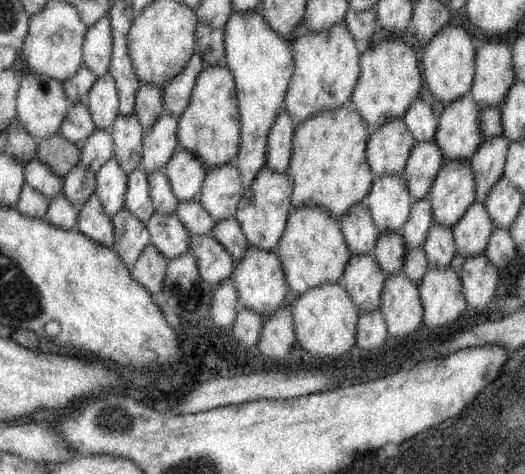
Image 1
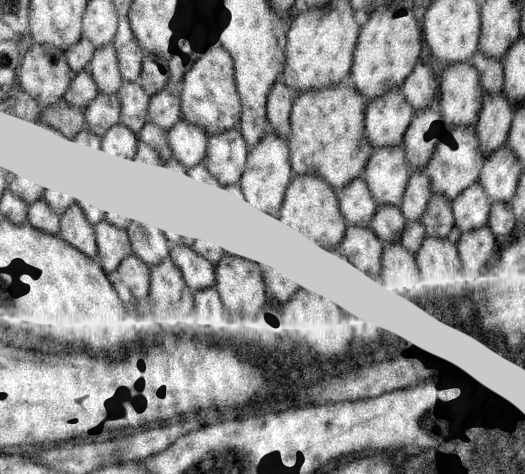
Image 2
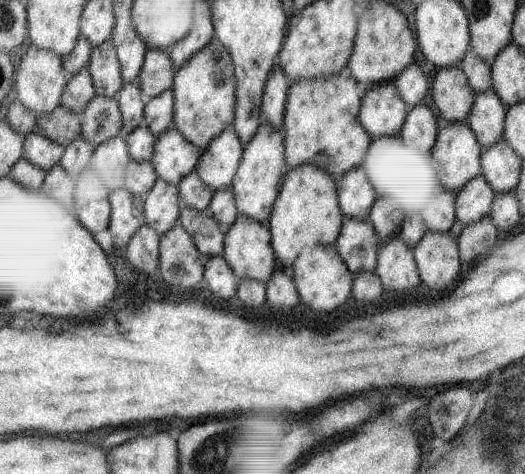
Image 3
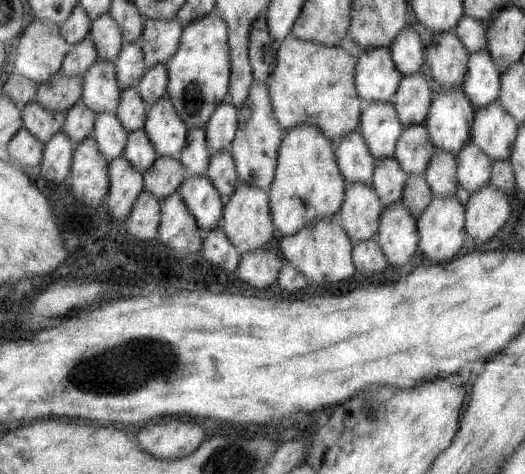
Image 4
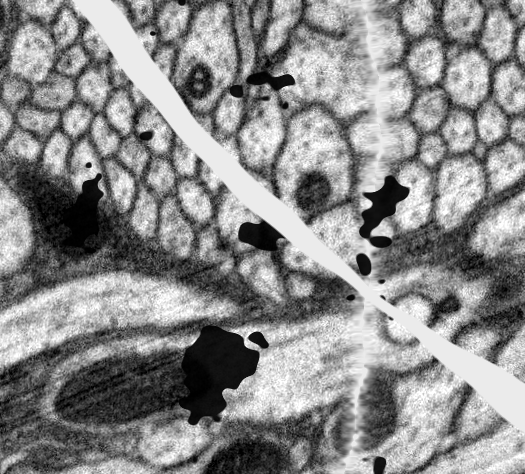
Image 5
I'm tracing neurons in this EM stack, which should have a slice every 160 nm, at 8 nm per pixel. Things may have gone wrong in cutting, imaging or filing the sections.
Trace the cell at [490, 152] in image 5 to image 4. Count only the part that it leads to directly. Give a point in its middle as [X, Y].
[486, 209]

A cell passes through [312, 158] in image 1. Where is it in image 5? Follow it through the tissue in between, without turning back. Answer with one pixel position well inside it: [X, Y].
[317, 68]

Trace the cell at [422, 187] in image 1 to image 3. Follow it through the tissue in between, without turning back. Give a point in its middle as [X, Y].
[418, 133]

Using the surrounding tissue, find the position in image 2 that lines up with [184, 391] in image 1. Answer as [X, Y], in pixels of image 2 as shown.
[181, 407]

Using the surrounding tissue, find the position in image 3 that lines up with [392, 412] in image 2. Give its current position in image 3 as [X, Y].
[393, 400]

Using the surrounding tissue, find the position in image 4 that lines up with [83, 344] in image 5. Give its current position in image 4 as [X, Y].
[95, 323]

